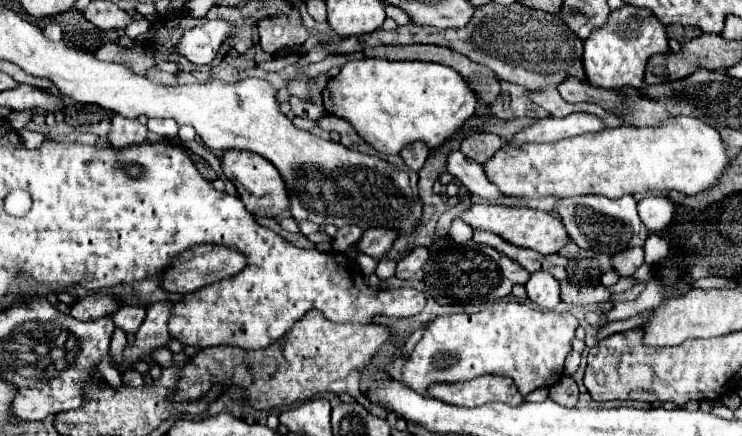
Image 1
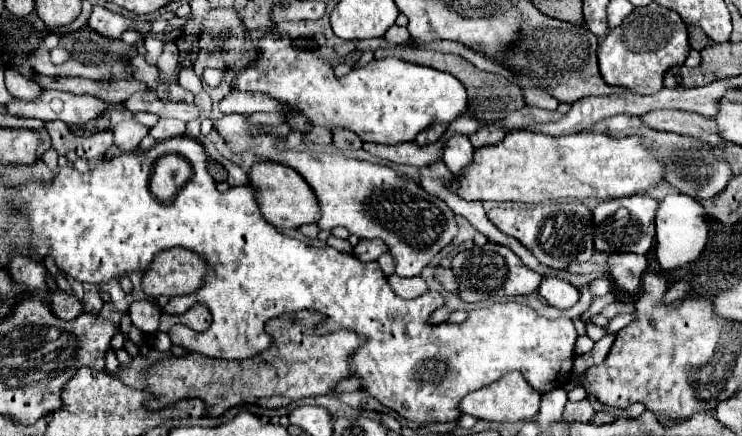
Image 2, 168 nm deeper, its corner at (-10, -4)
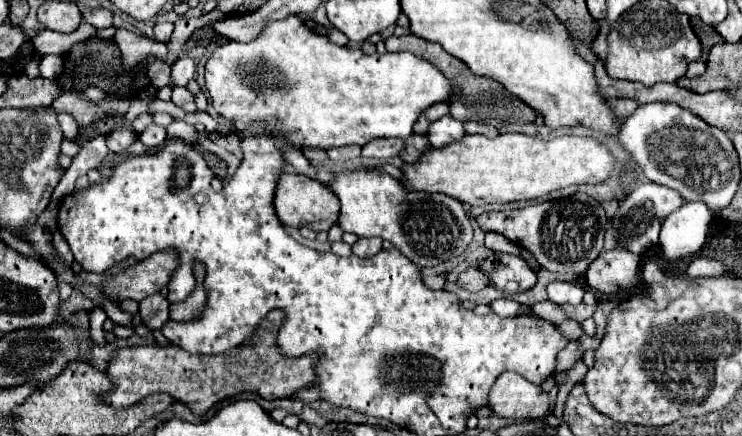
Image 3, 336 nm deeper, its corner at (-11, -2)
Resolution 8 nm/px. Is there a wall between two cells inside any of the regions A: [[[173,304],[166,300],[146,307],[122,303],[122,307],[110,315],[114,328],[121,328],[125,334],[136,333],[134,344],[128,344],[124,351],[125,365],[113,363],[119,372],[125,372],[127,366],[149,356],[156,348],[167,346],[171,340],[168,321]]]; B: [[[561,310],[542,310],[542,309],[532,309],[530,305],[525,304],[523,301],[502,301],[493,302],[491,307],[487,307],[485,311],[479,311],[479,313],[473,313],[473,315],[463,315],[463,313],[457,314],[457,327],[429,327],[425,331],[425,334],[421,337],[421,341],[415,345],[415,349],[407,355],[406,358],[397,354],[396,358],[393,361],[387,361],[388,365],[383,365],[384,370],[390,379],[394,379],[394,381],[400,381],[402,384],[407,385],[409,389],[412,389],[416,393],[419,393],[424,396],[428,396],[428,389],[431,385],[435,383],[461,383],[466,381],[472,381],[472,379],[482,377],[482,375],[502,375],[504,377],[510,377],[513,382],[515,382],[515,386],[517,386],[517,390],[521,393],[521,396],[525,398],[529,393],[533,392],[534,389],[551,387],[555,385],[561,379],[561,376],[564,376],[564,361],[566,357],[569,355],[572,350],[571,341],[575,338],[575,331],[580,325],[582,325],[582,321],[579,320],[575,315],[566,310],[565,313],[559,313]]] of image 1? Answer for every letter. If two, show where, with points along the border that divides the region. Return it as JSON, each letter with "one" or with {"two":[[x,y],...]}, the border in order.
{"A":{"two":[[146,307],[144,318],[136,332]]},"B":"one"}

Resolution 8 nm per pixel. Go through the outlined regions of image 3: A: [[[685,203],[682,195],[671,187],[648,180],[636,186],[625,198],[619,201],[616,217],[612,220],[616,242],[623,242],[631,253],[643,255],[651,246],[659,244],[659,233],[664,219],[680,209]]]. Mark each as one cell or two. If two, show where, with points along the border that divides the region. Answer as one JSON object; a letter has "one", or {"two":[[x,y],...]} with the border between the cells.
{"A":"one"}

